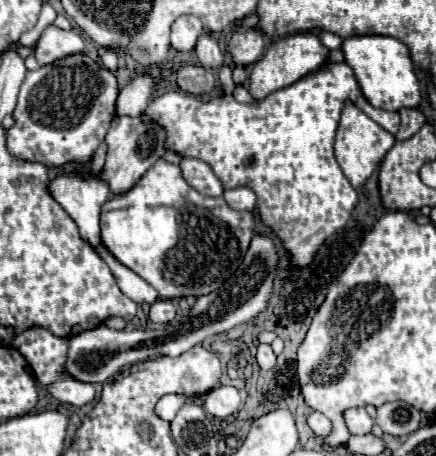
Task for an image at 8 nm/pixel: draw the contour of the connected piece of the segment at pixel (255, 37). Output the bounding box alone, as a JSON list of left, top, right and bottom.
[228,29,264,65]

